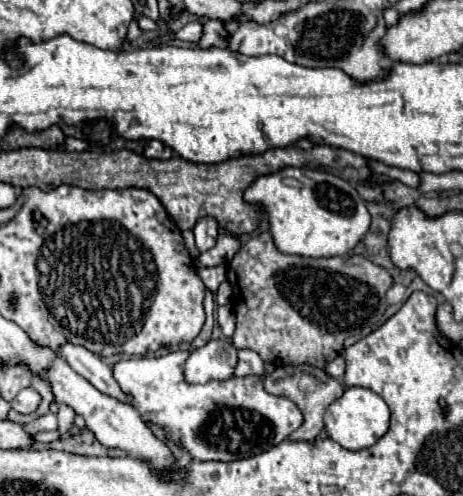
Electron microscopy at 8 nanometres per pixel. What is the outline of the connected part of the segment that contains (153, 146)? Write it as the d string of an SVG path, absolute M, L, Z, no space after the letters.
M149 140L145 144L145 152L143 152L147 158L159 158L159 160L167 160L173 156L173 150L169 146L165 146L163 142L159 140Z

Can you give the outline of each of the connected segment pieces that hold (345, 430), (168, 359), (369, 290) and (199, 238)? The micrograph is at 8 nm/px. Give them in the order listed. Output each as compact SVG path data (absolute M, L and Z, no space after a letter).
M345 388L343 396L335 400L325 412L325 430L335 442L339 442L347 450L369 448L389 430L389 408L385 400L369 388Z
M175 350L159 358L119 360L111 370L121 390L129 392L131 406L141 418L161 426L167 440L187 450L191 458L221 462L249 458L277 446L303 424L299 408L285 396L267 394L259 376L187 384L183 378L185 358L187 350Z
M261 232L247 240L227 264L227 282L233 286L231 306L235 308L237 328L233 346L237 350L249 348L257 352L263 362L273 366L299 366L311 364L323 368L337 358L343 350L343 340L357 334L365 324L375 324L385 308L385 292L393 284L391 274L369 262L363 256L331 256L331 258L305 258L281 254L269 232Z
M201 218L195 226L195 244L199 252L207 252L217 242L217 222L213 218Z

